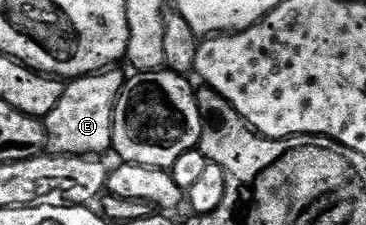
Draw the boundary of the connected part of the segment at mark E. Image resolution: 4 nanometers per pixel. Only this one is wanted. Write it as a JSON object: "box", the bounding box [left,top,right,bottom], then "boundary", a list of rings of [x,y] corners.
{"box":[43,67,123,157],"boundary":[[[110,67],[99,73],[72,78],[65,85],[55,111],[43,118],[47,145],[53,153],[68,157],[105,155],[113,148],[113,104],[121,94],[123,76],[120,68]]]}

